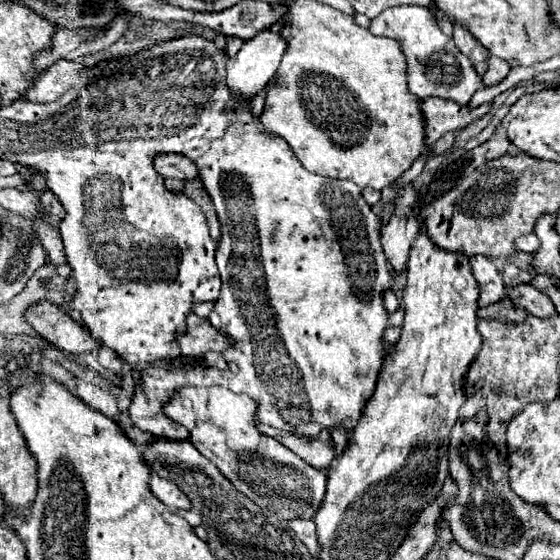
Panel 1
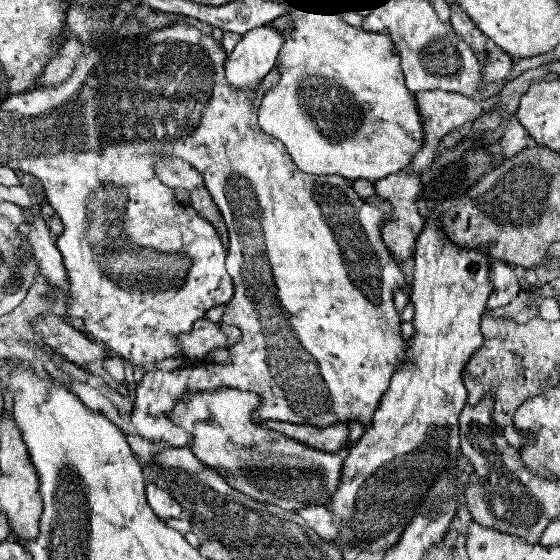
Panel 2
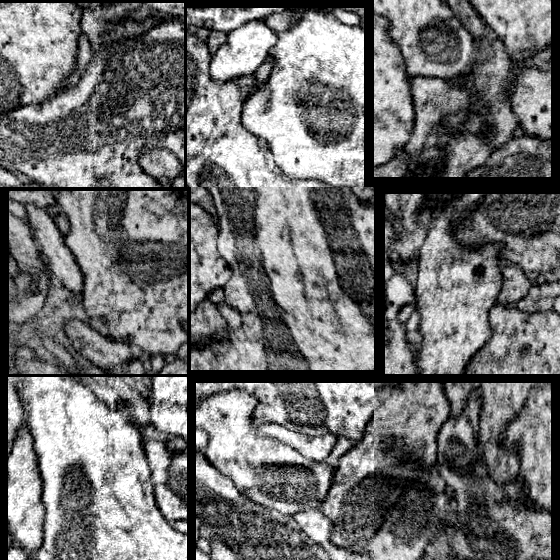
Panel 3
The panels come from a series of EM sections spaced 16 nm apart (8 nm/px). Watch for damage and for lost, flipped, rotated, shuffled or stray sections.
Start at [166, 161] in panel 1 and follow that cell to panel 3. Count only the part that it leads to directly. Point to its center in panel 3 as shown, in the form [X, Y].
[160, 164]

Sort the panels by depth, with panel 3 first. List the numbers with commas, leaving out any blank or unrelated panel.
3, 2, 1

